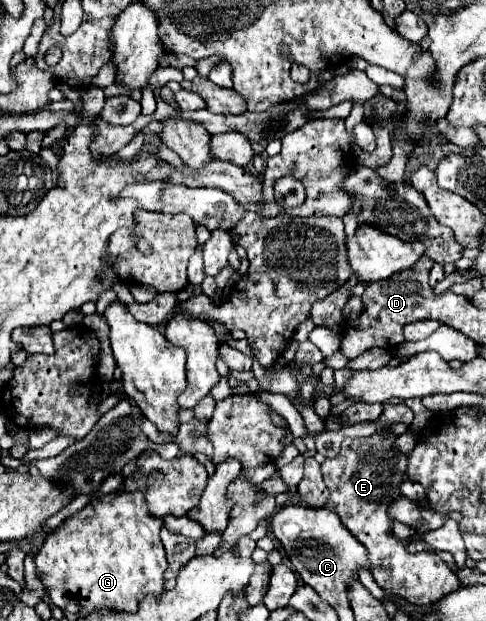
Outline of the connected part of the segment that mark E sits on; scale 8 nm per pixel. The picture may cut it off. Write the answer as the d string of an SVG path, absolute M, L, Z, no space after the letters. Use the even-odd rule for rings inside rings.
M387 427L371 437L357 437L355 441L345 441L337 457L327 459L323 467L323 479L331 491L329 501L323 505L335 511L341 523L369 549L369 561L373 561L373 579L381 589L391 591L417 605L433 603L453 589L459 587L457 575L445 565L441 557L433 553L407 551L407 543L393 535L395 519L387 513L393 499L401 495L399 483L407 479L409 457L397 451L397 435L387 433Z

